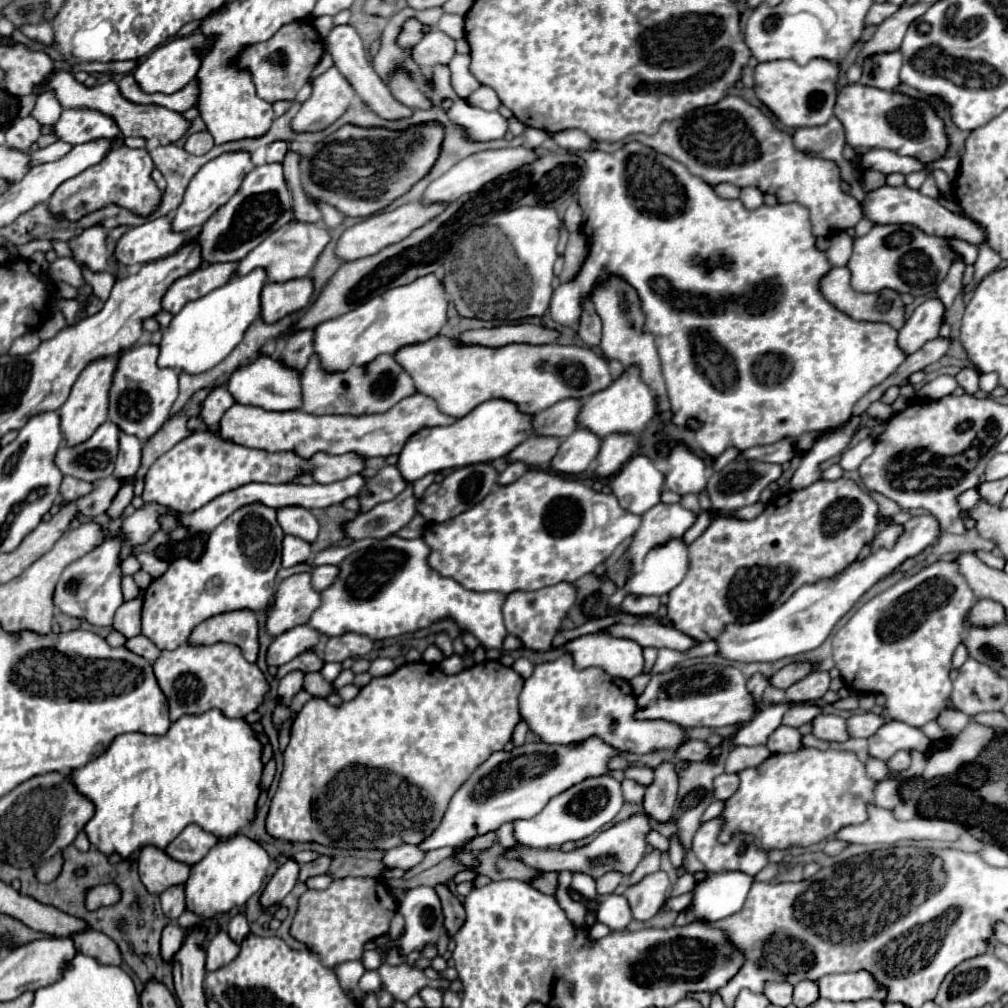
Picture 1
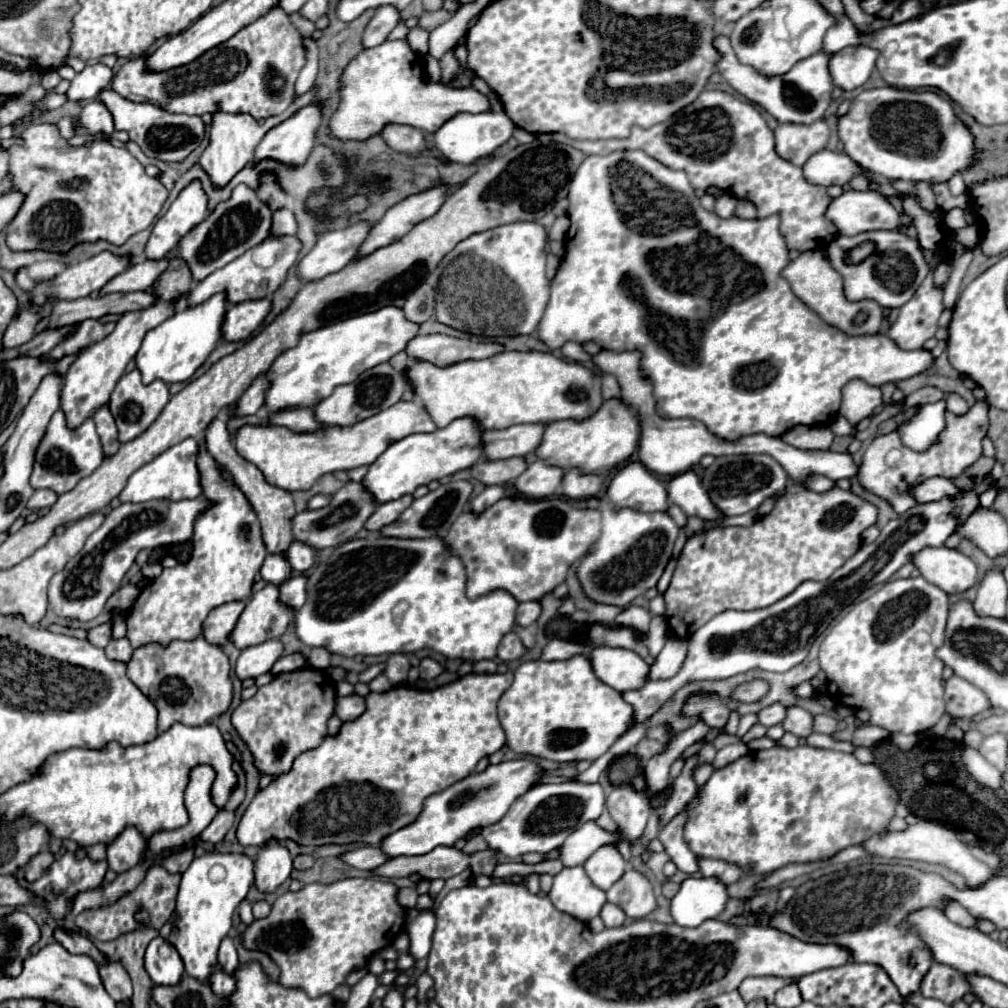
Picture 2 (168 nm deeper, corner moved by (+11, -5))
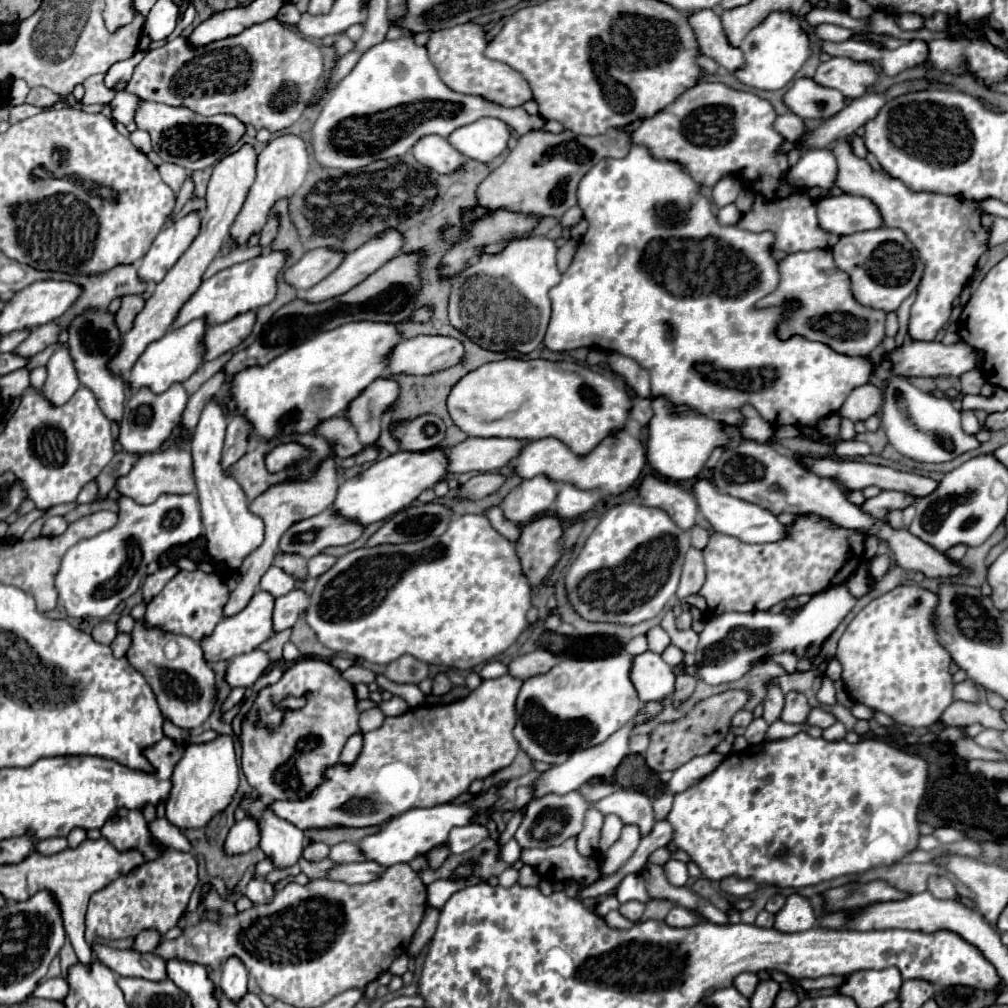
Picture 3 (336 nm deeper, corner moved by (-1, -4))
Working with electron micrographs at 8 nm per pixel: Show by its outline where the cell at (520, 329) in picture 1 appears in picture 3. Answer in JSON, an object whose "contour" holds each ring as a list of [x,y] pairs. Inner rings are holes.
{"contour":[[[415,336],[401,340],[389,352],[391,374],[431,374],[459,364],[463,358],[461,342],[447,336]]]}

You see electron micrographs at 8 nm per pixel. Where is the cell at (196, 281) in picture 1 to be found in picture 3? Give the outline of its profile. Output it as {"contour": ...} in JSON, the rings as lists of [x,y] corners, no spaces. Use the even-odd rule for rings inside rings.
{"contour":[[[55,322],[39,326],[37,330],[29,332],[29,336],[13,350],[13,354],[23,356],[23,358],[31,358],[31,356],[39,354],[41,350],[45,350],[47,346],[55,344],[57,336],[59,336],[59,326]]]}

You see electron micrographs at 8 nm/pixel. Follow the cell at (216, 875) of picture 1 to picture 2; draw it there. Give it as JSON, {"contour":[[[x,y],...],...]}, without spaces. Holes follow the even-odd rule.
{"contour":[[[203,853],[195,857],[189,869],[181,875],[175,907],[177,921],[167,941],[181,955],[187,975],[193,975],[207,983],[209,971],[213,971],[213,963],[217,961],[219,943],[231,931],[233,913],[245,899],[251,885],[253,885],[253,861],[247,855],[235,853]],[[215,865],[221,865],[225,869],[225,877],[221,881],[211,881],[211,867]]]}

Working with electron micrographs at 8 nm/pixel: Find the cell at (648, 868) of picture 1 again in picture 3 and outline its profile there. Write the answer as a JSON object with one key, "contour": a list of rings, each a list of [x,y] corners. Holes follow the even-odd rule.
{"contour":[[[663,792],[653,798],[653,812],[657,820],[665,820],[665,814],[669,814],[669,806],[673,804],[673,794]]]}

